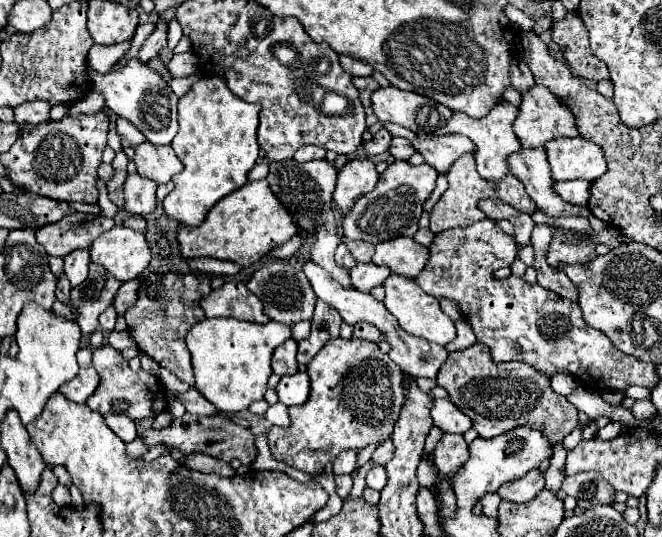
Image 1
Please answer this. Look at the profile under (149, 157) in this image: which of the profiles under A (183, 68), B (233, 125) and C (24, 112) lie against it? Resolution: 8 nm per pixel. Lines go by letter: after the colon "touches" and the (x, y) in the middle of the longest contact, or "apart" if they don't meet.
A: apart
B: touches (179, 159)
C: apart

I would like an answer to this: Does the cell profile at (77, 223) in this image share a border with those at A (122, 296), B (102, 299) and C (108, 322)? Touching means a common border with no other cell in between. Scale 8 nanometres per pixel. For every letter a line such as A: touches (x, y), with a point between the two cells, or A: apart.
A: apart
B: apart
C: apart

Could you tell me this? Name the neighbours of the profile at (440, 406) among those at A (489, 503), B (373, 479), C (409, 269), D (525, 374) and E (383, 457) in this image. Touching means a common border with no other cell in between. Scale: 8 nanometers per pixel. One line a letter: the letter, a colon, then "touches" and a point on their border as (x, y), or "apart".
A: apart
B: apart
C: apart
D: touches (461, 411)
E: apart

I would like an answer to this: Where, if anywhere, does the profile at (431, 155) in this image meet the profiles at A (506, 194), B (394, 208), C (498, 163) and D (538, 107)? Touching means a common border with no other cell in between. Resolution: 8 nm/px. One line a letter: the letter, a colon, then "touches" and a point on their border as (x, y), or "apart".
A: touches (457, 158)
B: touches (432, 166)
C: touches (464, 136)
D: apart

